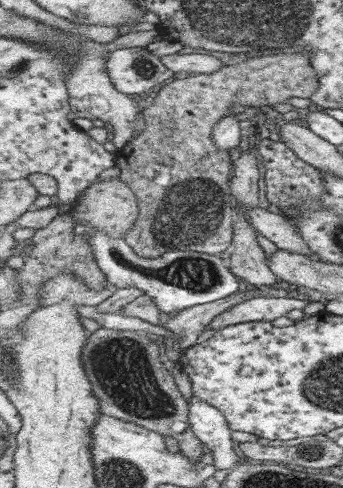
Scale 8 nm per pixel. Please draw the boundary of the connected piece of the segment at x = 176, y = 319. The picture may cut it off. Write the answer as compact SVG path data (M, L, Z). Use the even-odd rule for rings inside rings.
M240 290L238 293L215 300L214 302L207 302L206 304L198 304L192 308L181 310L178 314L163 315L158 326L170 329L175 334L180 336L179 344L182 349L190 348L198 344L200 334L216 316L220 316L222 312L252 300L254 294L252 291Z

